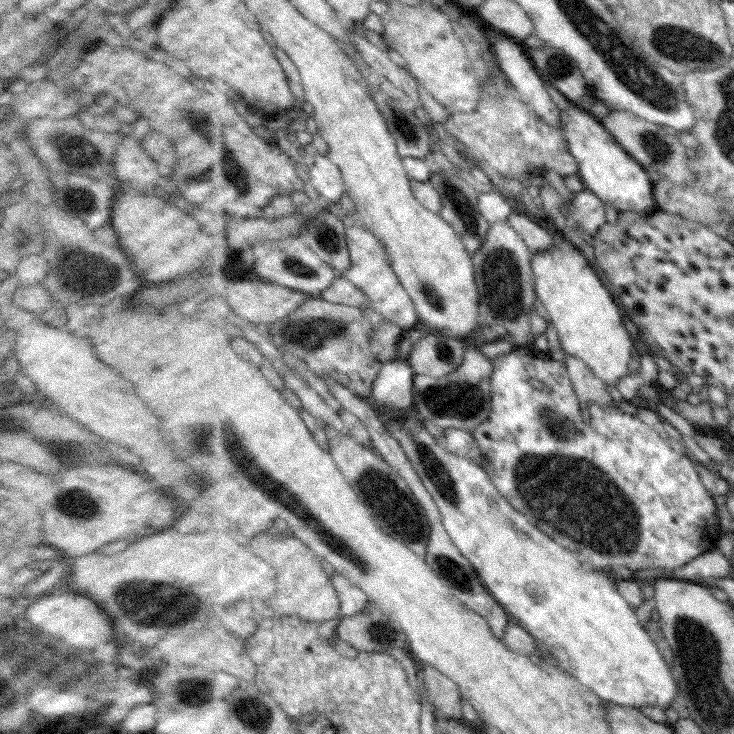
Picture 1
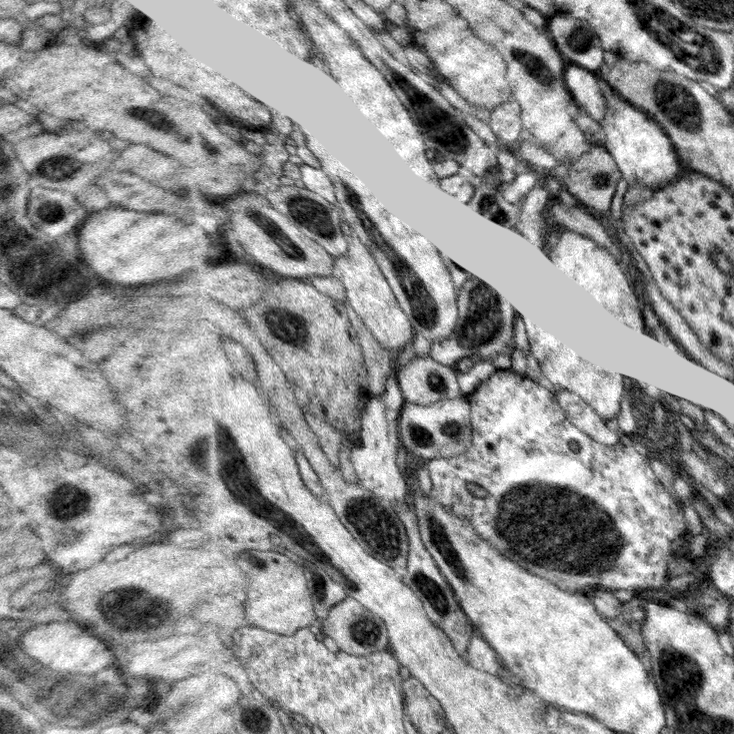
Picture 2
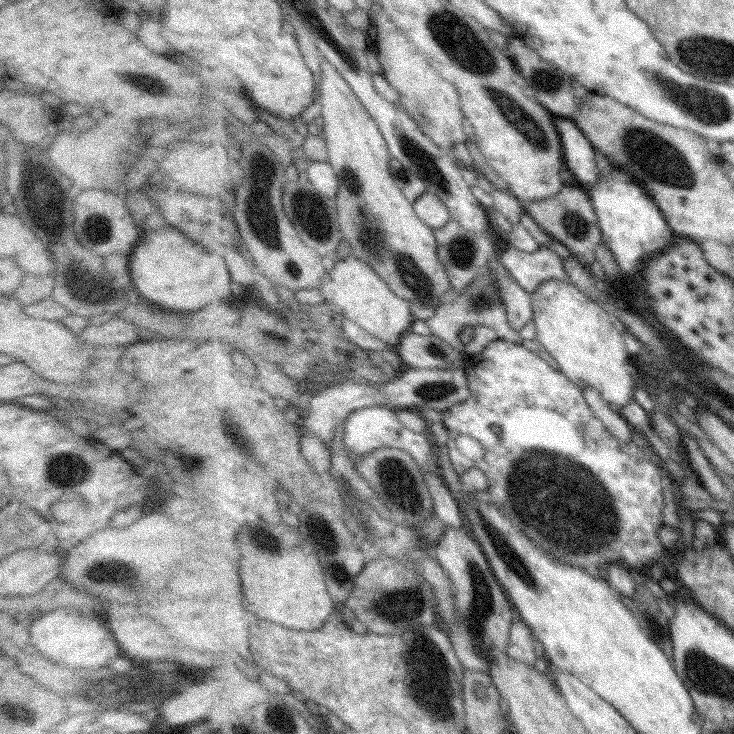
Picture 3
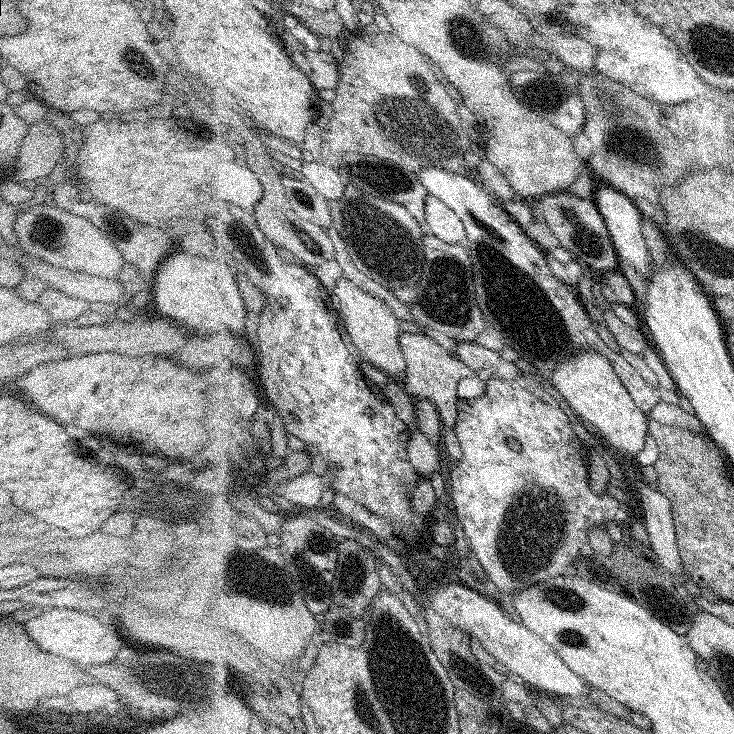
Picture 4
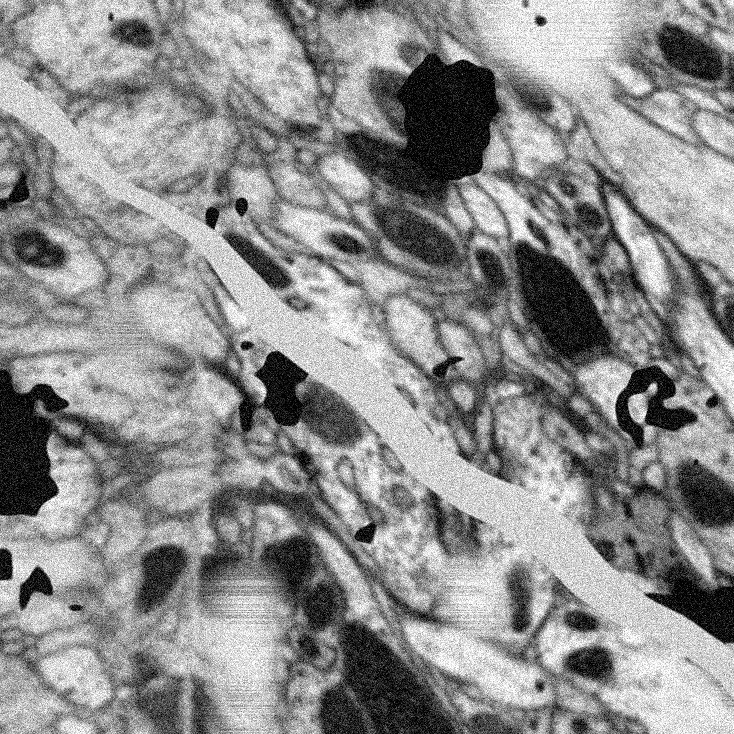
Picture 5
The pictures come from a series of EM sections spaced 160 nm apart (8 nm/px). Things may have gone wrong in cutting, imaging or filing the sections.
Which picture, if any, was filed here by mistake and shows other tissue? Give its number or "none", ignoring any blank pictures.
none

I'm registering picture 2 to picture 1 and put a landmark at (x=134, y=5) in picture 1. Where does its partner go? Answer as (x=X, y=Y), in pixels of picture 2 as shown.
(x=109, y=21)

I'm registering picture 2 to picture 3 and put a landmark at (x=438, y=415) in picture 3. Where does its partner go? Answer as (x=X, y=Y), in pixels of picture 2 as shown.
(x=429, y=464)

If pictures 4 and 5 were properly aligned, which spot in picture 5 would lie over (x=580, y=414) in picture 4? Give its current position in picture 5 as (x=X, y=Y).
(x=595, y=390)

